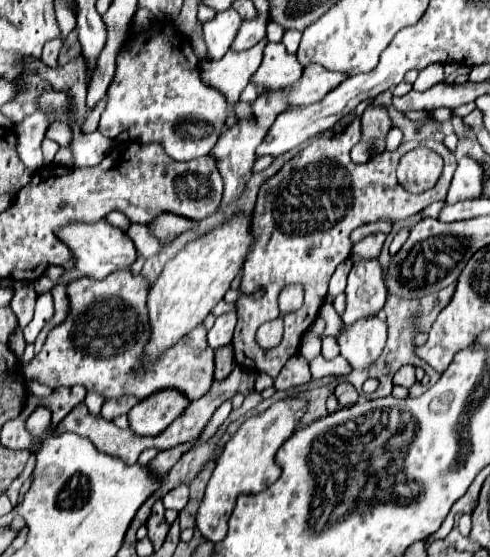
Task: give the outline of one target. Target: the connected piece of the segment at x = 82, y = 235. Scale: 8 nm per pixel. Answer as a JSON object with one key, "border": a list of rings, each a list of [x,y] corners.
{"border":[[[101,219],[101,221],[97,221],[97,223],[83,223],[83,221],[75,221],[75,223],[71,223],[71,225],[65,225],[63,229],[59,229],[57,237],[59,237],[61,241],[65,241],[69,249],[73,249],[73,257],[75,257],[75,261],[73,261],[73,267],[65,269],[65,271],[63,271],[63,277],[61,277],[61,279],[59,279],[59,281],[57,281],[56,283],[46,278],[45,275],[37,280],[34,283],[34,288],[38,296],[52,290],[53,287],[57,285],[57,283],[69,283],[69,281],[75,281],[75,279],[79,279],[79,277],[95,277],[95,279],[103,279],[103,277],[107,277],[109,273],[113,273],[113,271],[117,271],[117,269],[127,269],[127,267],[131,267],[131,263],[133,263],[133,261],[137,259],[137,249],[135,249],[135,245],[133,245],[133,241],[131,241],[131,239],[129,239],[129,237],[127,237],[127,235],[125,235],[123,231],[119,231],[119,229],[115,229],[113,225],[109,225],[109,223],[105,221],[105,219]]]}

